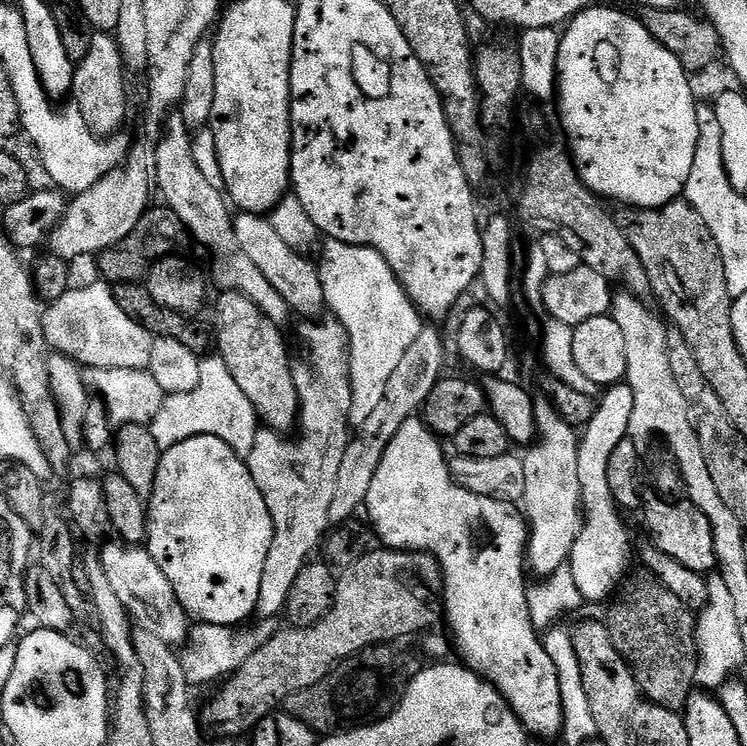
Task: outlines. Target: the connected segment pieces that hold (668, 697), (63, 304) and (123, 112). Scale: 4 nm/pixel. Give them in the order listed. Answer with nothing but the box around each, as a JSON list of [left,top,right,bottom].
[[606,575,697,710],[44,280,153,371],[70,34,128,136]]

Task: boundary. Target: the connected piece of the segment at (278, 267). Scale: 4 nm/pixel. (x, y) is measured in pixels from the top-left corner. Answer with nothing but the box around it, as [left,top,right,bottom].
[234,212,325,318]

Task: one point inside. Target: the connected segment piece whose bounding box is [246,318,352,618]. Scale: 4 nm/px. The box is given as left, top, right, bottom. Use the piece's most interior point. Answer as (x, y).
(298, 477)

